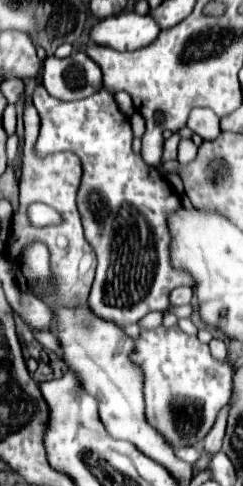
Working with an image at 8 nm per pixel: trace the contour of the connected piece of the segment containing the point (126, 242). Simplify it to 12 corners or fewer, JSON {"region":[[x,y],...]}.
{"region":[[111,91],[32,102],[39,157],[83,163],[91,311],[125,327],[193,277],[171,265],[181,199],[131,149]]}

